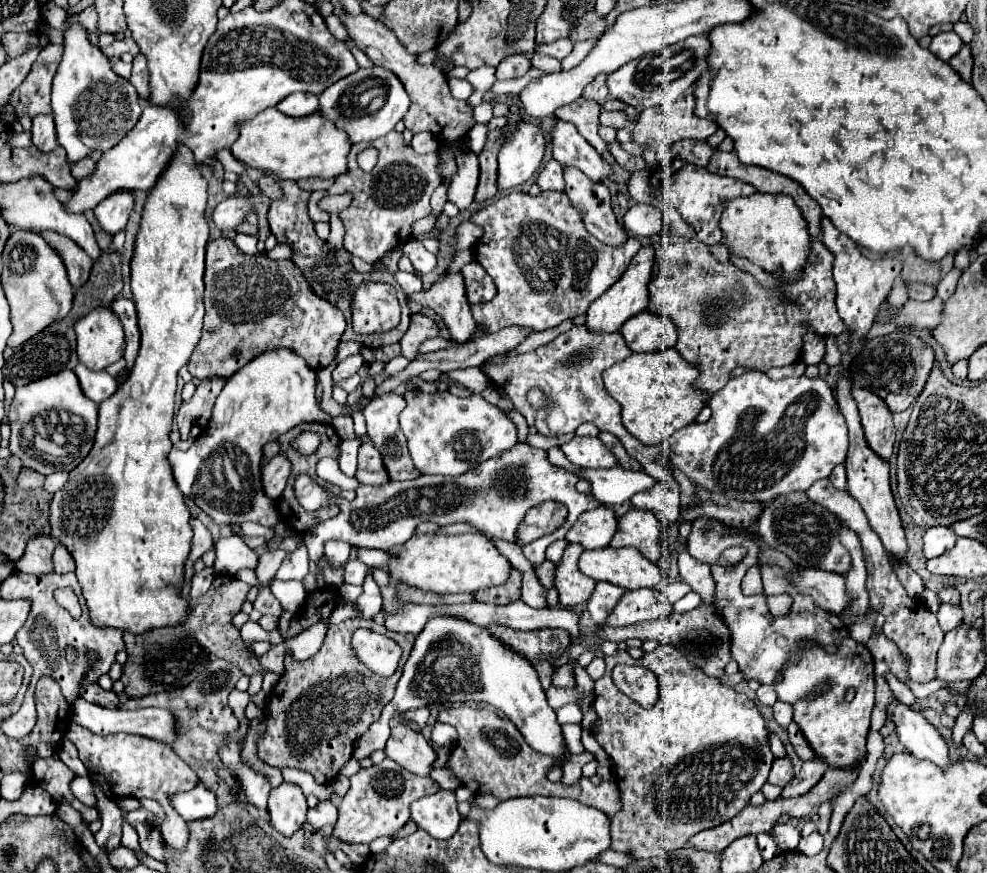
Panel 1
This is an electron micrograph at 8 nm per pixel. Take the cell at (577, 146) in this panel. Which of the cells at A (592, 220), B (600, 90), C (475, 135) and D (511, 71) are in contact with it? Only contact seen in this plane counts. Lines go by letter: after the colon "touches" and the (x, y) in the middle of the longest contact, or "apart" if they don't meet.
A: touches (584, 173)
B: apart
C: apart
D: apart

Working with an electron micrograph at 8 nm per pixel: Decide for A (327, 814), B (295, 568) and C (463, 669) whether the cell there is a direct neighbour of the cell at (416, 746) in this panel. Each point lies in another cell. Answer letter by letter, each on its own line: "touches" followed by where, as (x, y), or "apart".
A: apart
B: apart
C: touches (387, 739)

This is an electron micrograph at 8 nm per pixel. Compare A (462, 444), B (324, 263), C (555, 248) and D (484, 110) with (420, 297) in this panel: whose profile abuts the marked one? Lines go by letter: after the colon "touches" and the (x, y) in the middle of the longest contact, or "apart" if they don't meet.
A: apart
B: touches (408, 306)
C: touches (472, 314)
D: apart

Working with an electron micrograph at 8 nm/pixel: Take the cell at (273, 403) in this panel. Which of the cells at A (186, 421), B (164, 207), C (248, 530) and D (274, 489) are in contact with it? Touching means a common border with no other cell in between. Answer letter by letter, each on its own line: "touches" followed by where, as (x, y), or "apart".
A: touches (211, 411)
B: touches (173, 474)
C: touches (256, 522)
D: touches (262, 484)

